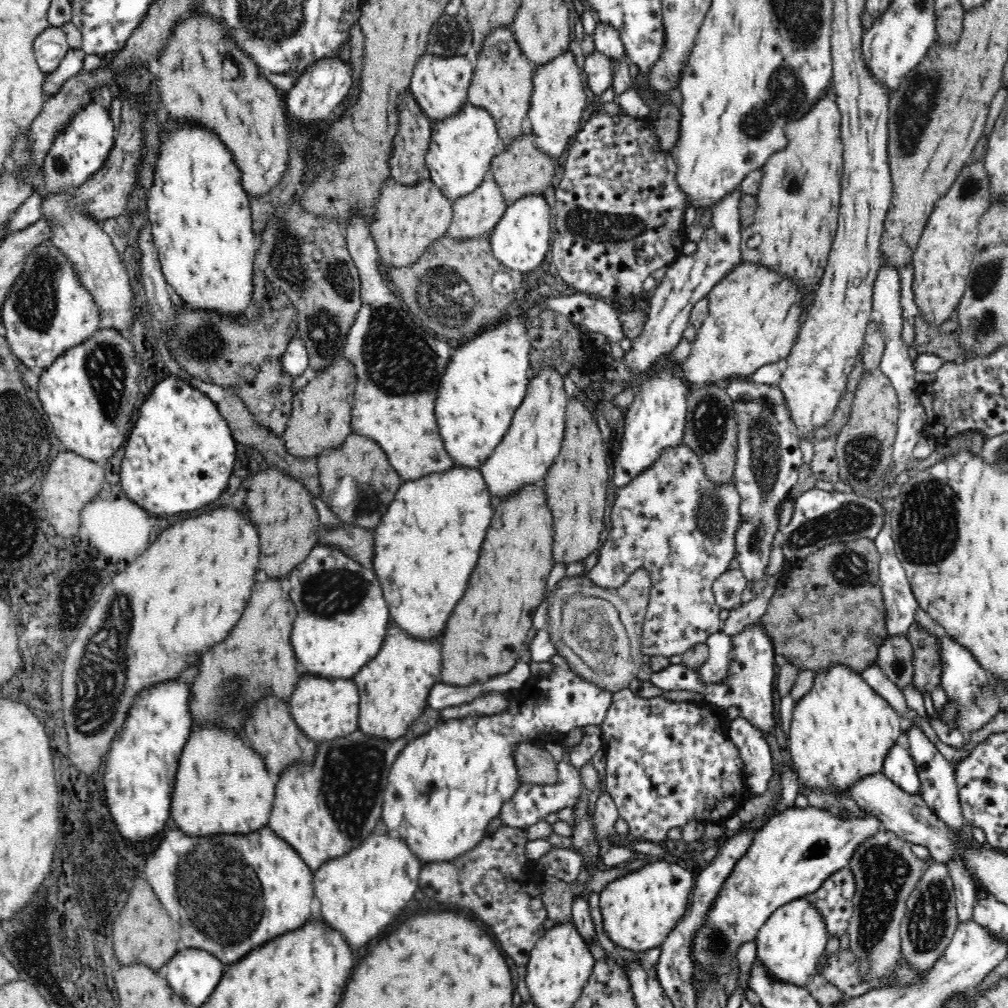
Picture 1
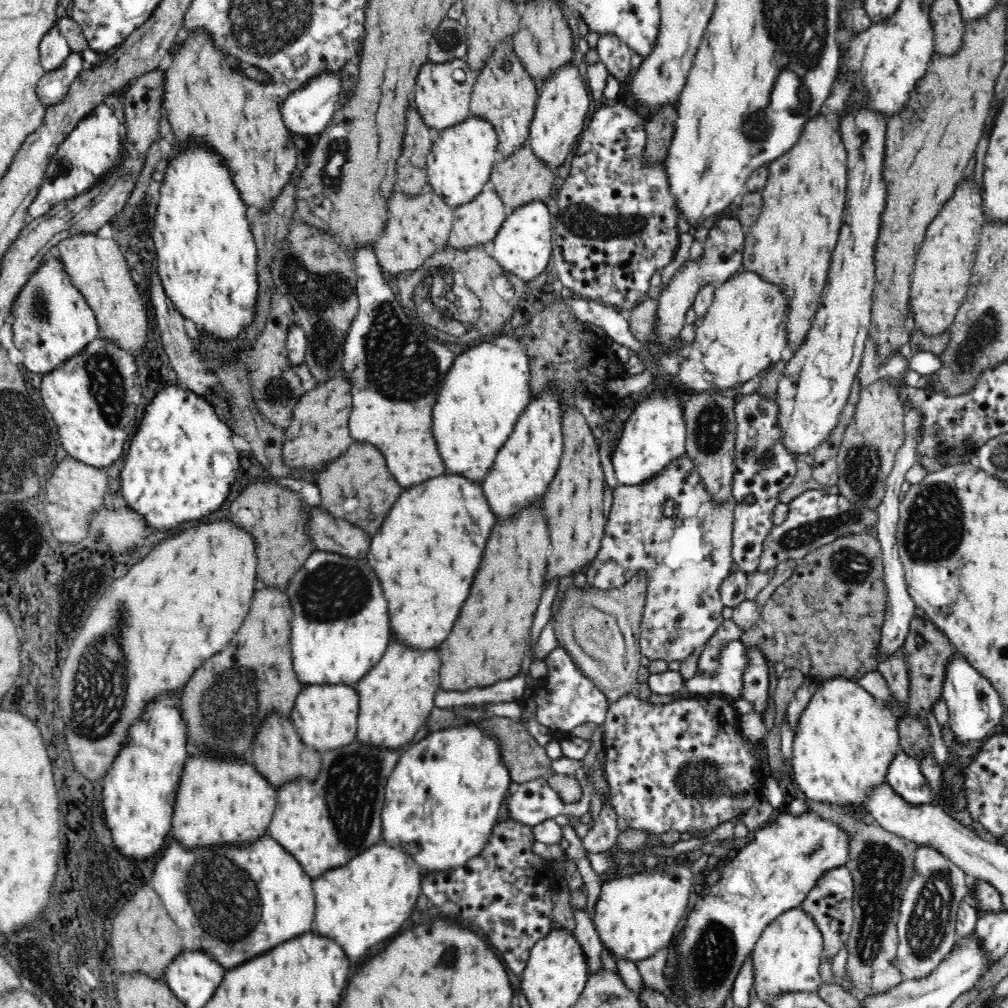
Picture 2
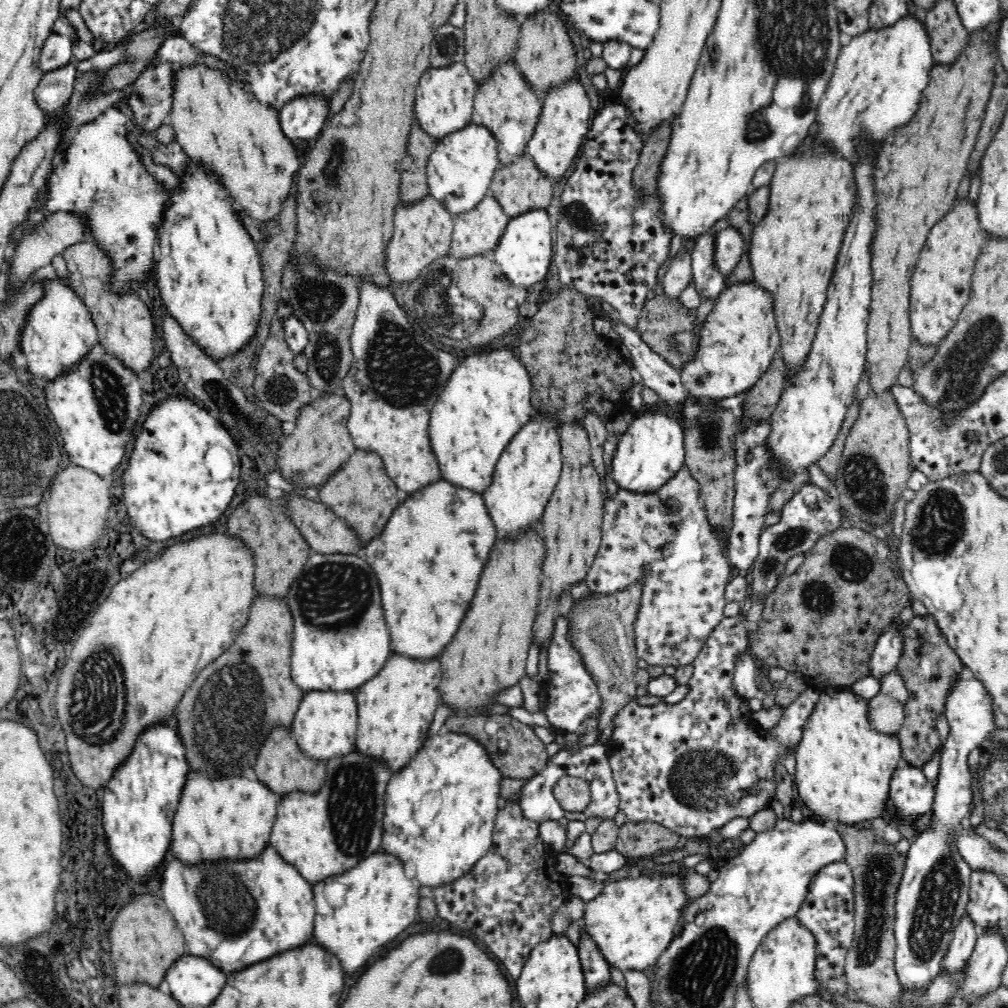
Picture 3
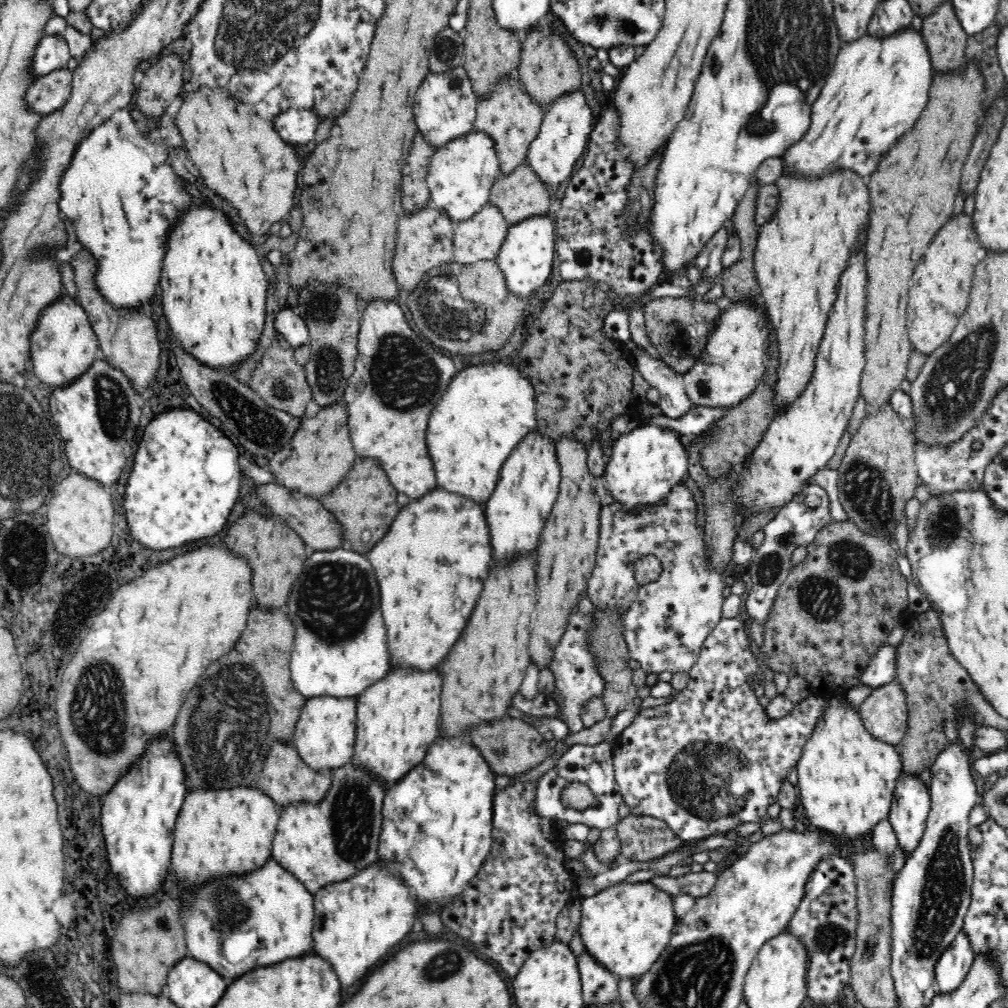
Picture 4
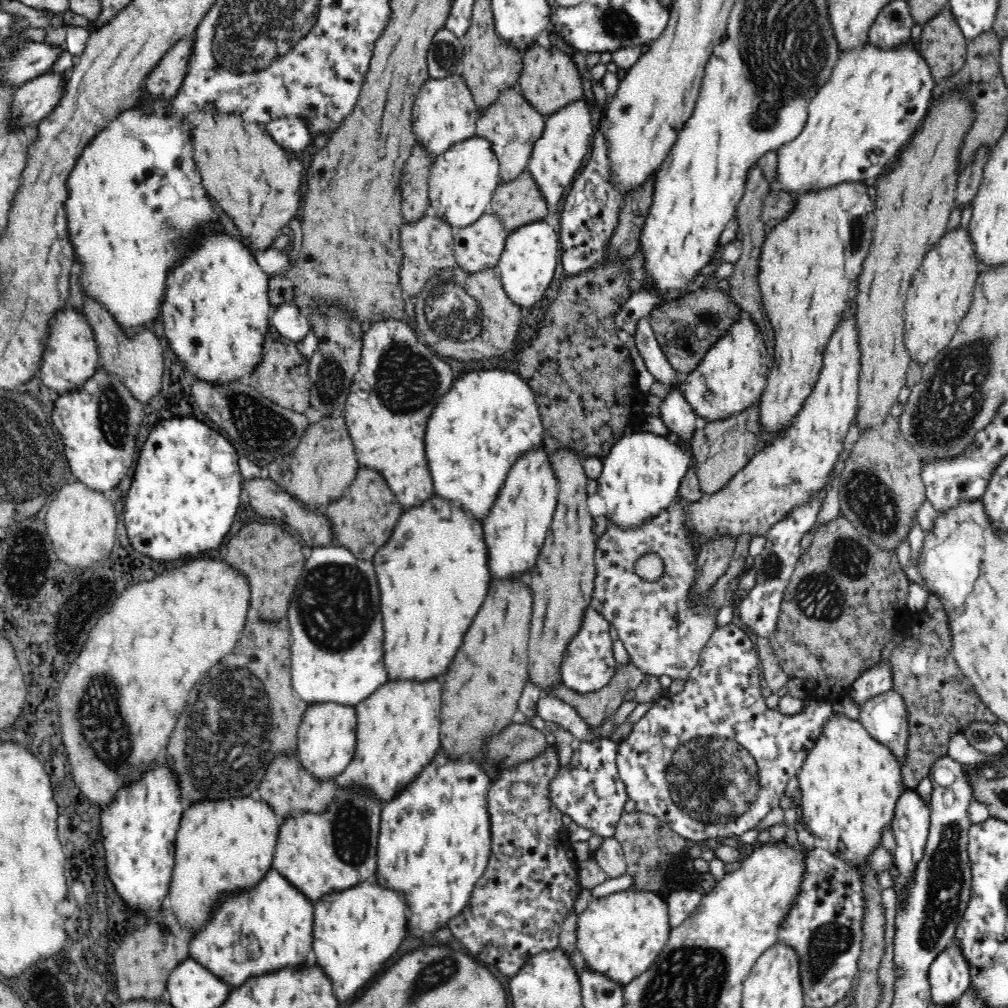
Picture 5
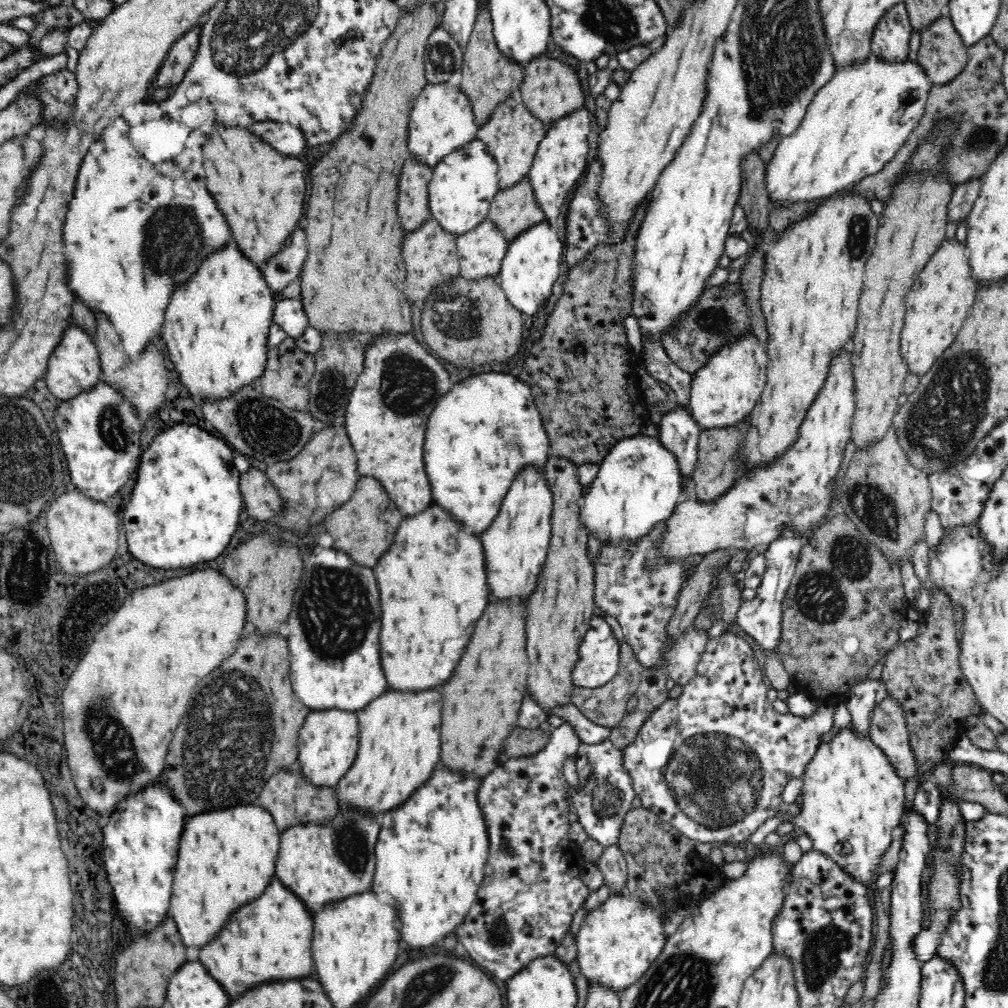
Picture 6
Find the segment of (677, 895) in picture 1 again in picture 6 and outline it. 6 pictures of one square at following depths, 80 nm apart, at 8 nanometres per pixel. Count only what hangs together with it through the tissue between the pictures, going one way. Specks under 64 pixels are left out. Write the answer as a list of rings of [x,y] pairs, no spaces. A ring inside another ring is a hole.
[[[611,894],[597,908],[586,911],[578,932],[575,934],[577,946],[577,961],[582,974],[589,982],[597,982],[610,990],[620,992],[638,982],[650,965],[662,952],[667,935],[664,932],[663,914],[653,906],[646,904],[641,897],[632,897],[629,894]]]

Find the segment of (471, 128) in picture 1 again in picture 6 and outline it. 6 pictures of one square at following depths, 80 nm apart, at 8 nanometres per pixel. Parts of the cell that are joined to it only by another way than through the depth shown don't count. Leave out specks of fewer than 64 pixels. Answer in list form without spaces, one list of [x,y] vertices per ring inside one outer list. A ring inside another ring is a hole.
[[[477,138],[443,156],[432,167],[428,184],[429,209],[442,228],[456,237],[470,232],[486,218],[491,202],[499,192],[499,168],[487,146]]]

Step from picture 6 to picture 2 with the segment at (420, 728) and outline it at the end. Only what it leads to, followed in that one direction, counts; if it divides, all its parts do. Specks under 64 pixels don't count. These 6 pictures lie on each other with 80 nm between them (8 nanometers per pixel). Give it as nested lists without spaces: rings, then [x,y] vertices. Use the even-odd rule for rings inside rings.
[[[392,636],[378,664],[354,684],[359,696],[356,738],[362,744],[384,746],[392,750],[402,751],[408,747],[408,742],[414,738],[418,728],[424,724],[430,710],[435,710],[434,694],[441,688],[438,672],[440,672],[440,658],[434,650],[420,652],[420,650],[406,646],[401,640],[396,640],[396,636]]]

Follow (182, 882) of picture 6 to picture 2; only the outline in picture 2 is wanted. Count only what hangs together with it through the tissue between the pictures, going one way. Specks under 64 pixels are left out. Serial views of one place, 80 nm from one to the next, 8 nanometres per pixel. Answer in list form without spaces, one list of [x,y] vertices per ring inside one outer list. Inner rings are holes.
[[[191,749],[189,751],[176,790],[172,837],[180,844],[194,848],[256,840],[266,834],[276,806],[275,786],[254,768],[254,764],[238,758],[216,758],[210,754],[194,756]]]

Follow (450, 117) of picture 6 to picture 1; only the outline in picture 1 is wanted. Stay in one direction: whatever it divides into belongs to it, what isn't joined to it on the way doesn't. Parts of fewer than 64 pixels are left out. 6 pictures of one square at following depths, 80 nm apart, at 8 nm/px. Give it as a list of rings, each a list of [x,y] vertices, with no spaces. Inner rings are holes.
[[[426,52],[417,61],[410,80],[410,90],[419,107],[433,122],[444,121],[456,115],[468,100],[468,88],[474,71],[471,56],[442,57]]]

